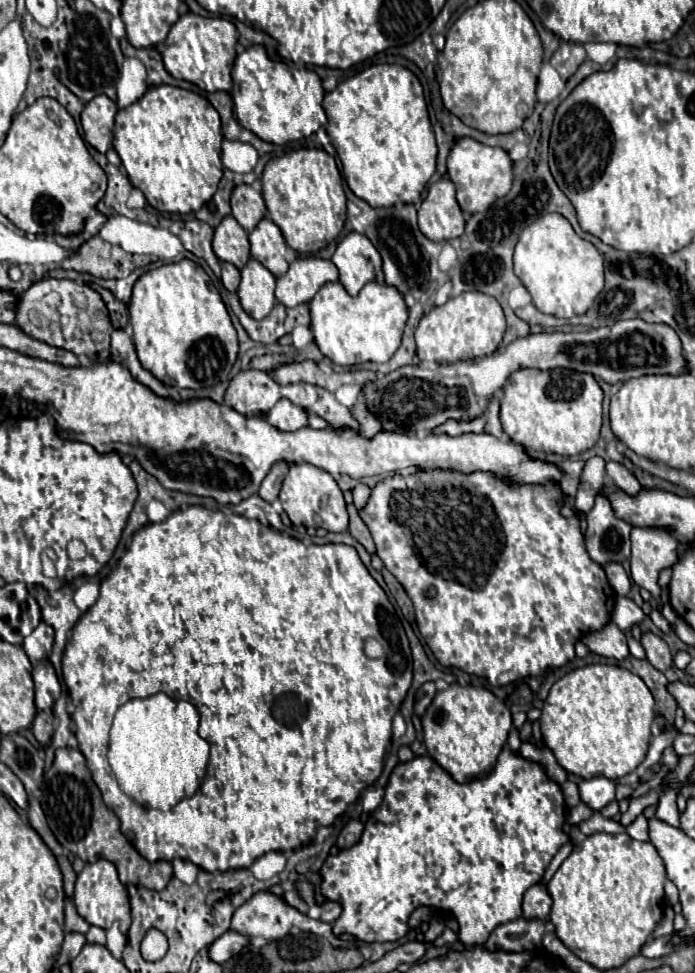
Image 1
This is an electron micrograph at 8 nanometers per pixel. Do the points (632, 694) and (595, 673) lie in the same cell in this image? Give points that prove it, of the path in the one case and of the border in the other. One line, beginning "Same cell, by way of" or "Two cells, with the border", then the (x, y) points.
Same cell, by way of (620, 672)

